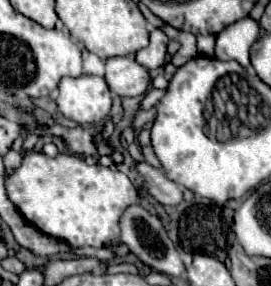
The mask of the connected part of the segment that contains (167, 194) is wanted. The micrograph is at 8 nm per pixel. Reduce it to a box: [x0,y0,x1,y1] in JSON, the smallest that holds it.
[135,161,183,205]

